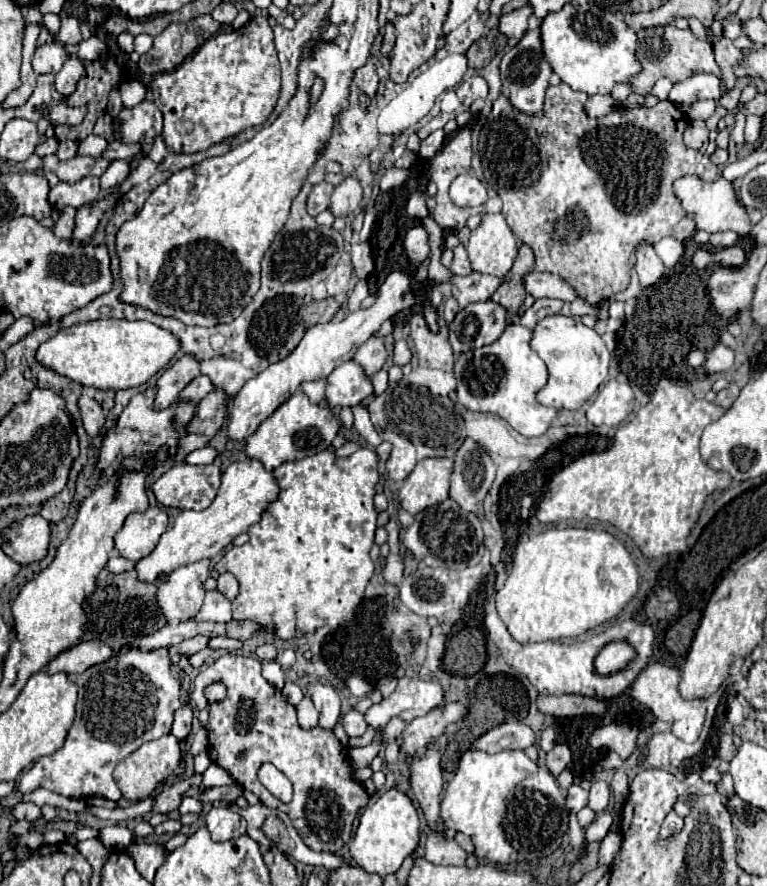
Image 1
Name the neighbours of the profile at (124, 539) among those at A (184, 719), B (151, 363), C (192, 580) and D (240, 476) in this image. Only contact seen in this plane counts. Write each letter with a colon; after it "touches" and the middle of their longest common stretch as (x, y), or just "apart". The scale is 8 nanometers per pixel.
A: apart
B: apart
C: apart
D: touches (155, 546)

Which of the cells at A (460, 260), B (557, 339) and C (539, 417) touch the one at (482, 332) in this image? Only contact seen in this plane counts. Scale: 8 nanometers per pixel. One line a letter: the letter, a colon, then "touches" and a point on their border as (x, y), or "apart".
A: apart
B: apart
C: touches (485, 344)

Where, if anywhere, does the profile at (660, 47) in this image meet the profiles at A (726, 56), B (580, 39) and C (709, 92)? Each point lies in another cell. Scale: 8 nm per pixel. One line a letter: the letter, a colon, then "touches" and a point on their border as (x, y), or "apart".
A: touches (715, 60)
B: touches (636, 58)
C: touches (709, 72)

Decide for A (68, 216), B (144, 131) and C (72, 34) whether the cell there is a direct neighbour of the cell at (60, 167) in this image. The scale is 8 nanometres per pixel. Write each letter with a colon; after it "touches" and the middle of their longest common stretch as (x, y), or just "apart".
A: apart
B: apart
C: apart

